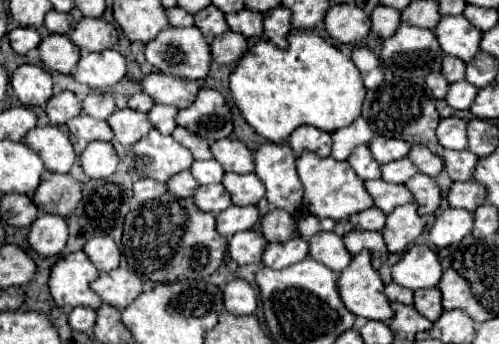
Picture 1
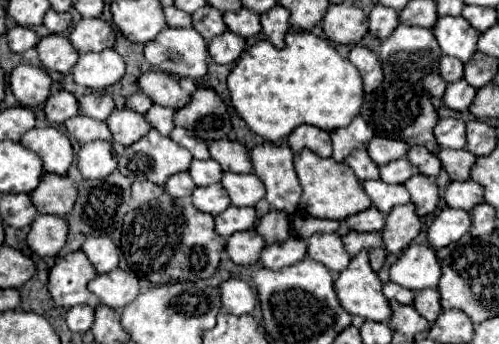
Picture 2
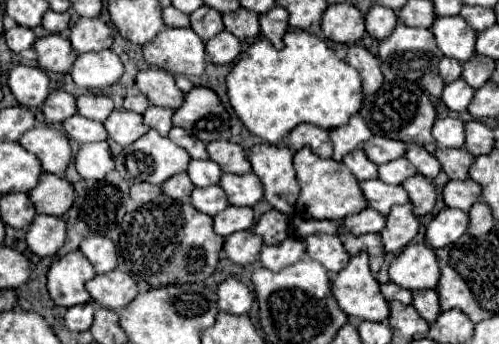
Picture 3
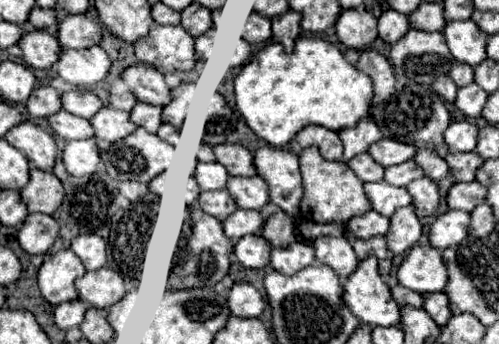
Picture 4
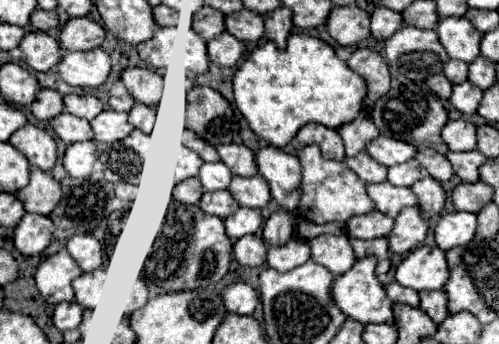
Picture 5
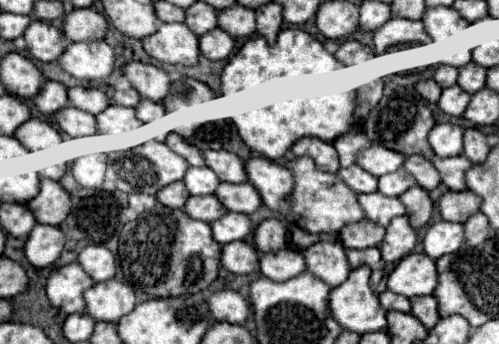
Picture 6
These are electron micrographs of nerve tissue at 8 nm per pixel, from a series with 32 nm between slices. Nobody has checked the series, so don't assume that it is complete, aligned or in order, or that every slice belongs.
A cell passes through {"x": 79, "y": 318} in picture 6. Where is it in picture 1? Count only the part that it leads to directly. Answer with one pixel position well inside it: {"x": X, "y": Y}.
{"x": 82, "y": 320}

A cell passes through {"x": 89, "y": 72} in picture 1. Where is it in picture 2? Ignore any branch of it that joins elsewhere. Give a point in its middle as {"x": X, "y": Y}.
{"x": 95, "y": 70}

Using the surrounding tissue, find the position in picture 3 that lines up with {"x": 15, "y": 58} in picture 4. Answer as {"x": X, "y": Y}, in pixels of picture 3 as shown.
{"x": 27, "y": 62}

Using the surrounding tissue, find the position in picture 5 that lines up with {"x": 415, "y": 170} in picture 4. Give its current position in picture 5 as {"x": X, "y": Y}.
{"x": 420, "y": 170}

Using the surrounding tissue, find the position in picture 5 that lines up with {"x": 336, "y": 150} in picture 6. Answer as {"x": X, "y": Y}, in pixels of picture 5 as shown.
{"x": 341, "y": 137}

